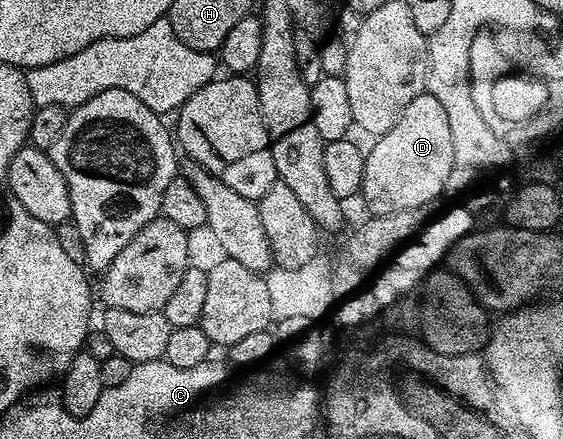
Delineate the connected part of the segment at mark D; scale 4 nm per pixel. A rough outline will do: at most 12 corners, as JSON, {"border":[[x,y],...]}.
{"border":[[414,97],[364,156],[372,215],[418,209],[457,167],[438,97]]}

